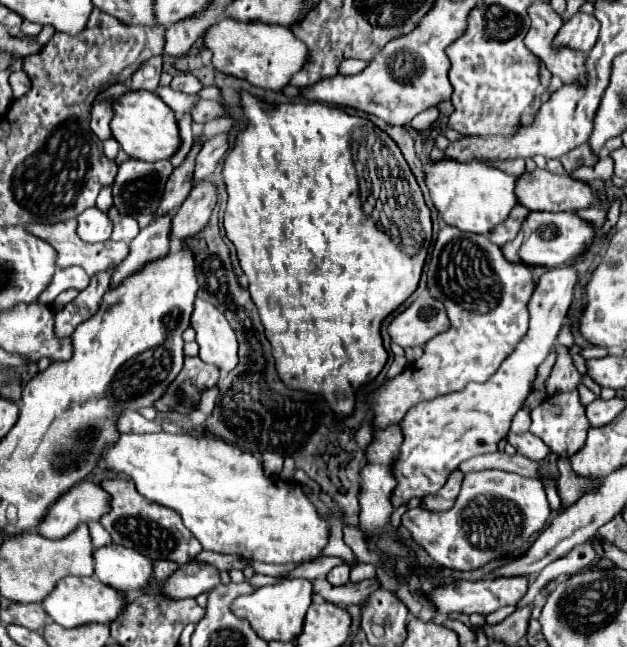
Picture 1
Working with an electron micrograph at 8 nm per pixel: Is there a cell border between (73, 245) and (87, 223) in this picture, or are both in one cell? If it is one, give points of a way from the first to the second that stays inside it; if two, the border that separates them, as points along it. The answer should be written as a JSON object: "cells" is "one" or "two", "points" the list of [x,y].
{"cells":"two","points":[[77,219],[78,235],[84,241],[86,241],[86,243],[103,243],[104,241],[107,241],[111,238]]}

